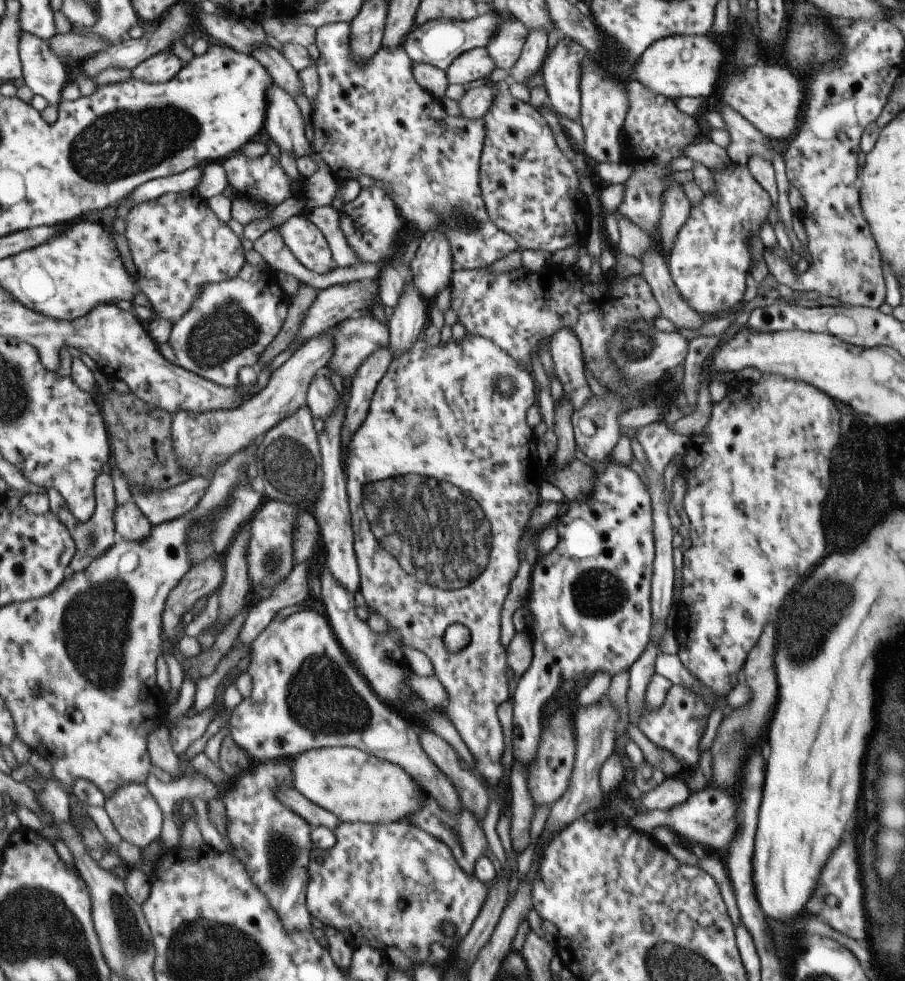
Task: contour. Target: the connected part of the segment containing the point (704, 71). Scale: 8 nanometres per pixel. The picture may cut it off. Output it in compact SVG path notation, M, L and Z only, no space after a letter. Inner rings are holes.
M673 35L660 38L645 48L632 66L631 74L633 80L637 80L653 94L664 96L666 99L705 99L718 91L715 84L719 80L721 61L721 46L711 35Z

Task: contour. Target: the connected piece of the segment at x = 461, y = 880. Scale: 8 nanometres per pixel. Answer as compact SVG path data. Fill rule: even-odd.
M405 819L380 824L339 822L333 833L333 846L328 849L312 846L310 850L305 902L313 918L317 918L323 927L339 931L352 948L361 944L369 946L369 942L371 948L379 950L397 948L415 964L429 958L427 950L433 942L441 944L447 952L455 950L455 940L445 938L439 926L441 922L451 922L457 930L455 938L463 938L471 922L475 920L481 904L485 902L487 886L456 863L449 847L441 839Z

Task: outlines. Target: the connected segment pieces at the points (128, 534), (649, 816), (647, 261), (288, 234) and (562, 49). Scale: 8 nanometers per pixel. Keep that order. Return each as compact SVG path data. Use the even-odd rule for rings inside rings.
M131 501L116 506L113 518L115 532L126 541L139 542L150 536L152 526Z
M703 788L701 792L693 792L687 796L685 804L677 804L671 810L651 810L645 811L645 814L639 812L627 820L627 826L645 834L651 834L653 828L657 826L667 826L671 828L675 834L685 836L691 842L697 842L701 846L709 846L713 850L725 850L729 844L731 834L735 832L735 800L729 792L723 792L717 788Z
M655 248L644 253L639 258L643 265L641 276L649 285L649 290L660 308L661 317L670 320L676 328L697 330L704 320L679 296L662 255Z
M297 211L278 226L284 245L307 270L325 274L333 262L323 233Z
M564 38L557 42L551 53L547 52L539 74L541 75L542 85L546 90L546 102L552 110L563 118L568 118L577 123L580 115L580 60L586 55L586 50L573 42L571 39Z

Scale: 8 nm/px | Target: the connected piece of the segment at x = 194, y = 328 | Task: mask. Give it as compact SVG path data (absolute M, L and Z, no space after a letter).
M246 262L231 280L206 284L194 297L188 312L170 329L167 343L175 355L176 364L220 387L237 386L237 370L242 366L255 368L260 354L279 332L286 317L289 296L277 284L274 273L270 268L256 269Z

